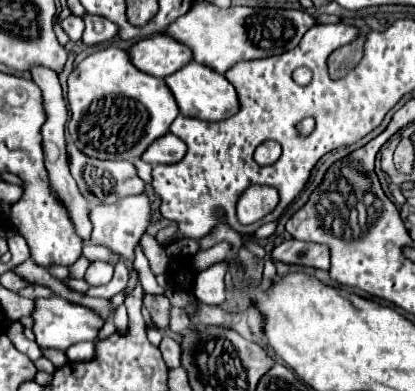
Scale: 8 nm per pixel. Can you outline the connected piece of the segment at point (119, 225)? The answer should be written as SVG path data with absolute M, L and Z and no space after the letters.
M128 196L116 204L110 206L92 206L90 208L90 222L93 224L93 231L90 242L100 246L106 246L118 254L122 254L128 260L134 260L134 246L138 244L140 236L146 232L150 220L150 204L148 196Z

